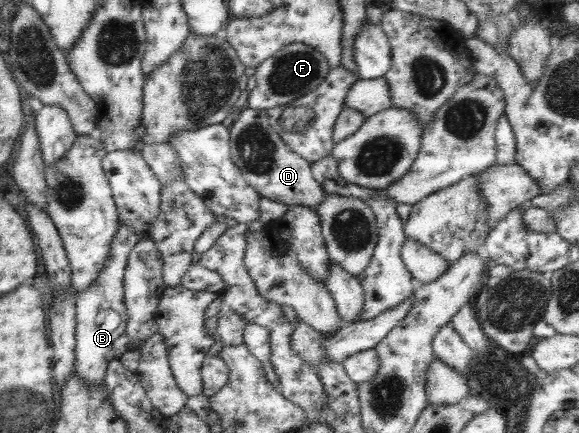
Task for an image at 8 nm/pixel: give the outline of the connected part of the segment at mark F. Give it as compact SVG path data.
M290 42L284 46L275 56L264 60L256 66L255 88L249 94L246 106L255 110L275 108L289 104L296 98L315 90L331 70L324 54L303 42Z

